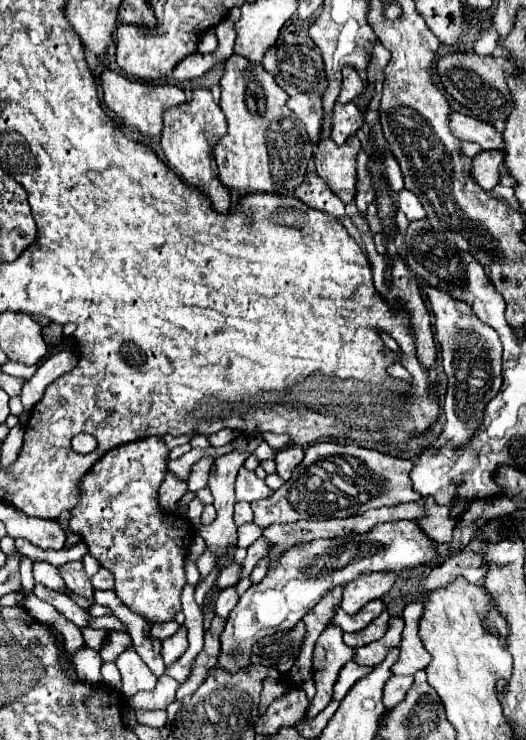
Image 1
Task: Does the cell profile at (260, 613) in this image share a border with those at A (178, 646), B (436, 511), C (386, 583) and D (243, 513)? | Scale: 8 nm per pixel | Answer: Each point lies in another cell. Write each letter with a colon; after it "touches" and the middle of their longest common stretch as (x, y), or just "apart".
A: apart
B: touches (425, 534)
C: touches (368, 572)
D: apart

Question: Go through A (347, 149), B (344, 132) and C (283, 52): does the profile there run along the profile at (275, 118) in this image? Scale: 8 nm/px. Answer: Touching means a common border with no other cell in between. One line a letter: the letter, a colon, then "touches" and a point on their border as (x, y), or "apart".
A: touches (312, 155)
B: apart
C: touches (289, 102)

